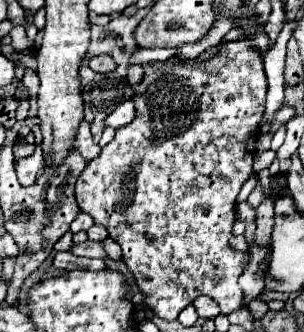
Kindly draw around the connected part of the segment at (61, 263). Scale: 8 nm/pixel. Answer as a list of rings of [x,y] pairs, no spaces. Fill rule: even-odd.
[[[57,251],[53,257],[53,265],[63,271],[73,271],[73,269],[91,269],[91,271],[101,271],[105,269],[103,259],[89,259],[89,257],[75,257],[69,251]]]

